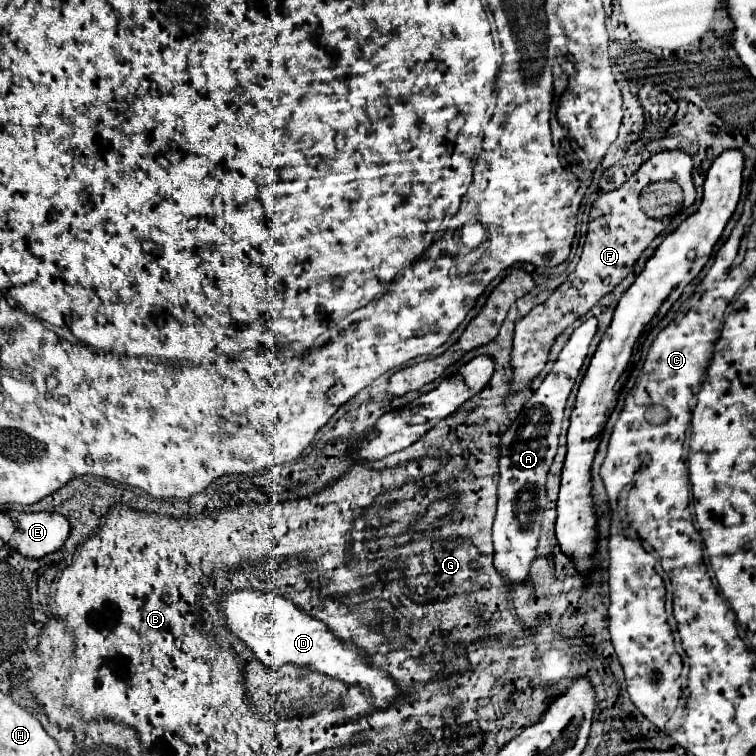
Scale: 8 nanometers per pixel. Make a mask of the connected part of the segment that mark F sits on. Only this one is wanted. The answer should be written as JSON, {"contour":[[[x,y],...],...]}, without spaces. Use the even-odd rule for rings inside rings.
{"contour":[[[664,150],[654,154],[648,162],[640,166],[640,170],[624,182],[620,188],[600,194],[598,200],[592,204],[590,210],[590,224],[588,234],[584,242],[584,250],[580,256],[580,262],[566,278],[566,282],[540,306],[532,308],[528,316],[516,322],[516,334],[514,334],[514,348],[510,366],[514,370],[510,394],[516,394],[532,384],[532,380],[544,370],[548,362],[548,354],[556,338],[580,316],[584,316],[592,306],[600,302],[602,296],[610,294],[632,270],[640,254],[650,246],[650,242],[656,238],[656,226],[642,226],[642,214],[638,206],[638,196],[644,186],[660,180],[674,180],[682,190],[694,190],[692,174],[690,174],[692,162],[690,156],[682,150]],[[606,230],[606,232],[596,232]],[[612,278],[612,284],[610,284]]]}

